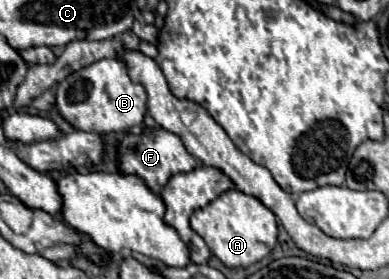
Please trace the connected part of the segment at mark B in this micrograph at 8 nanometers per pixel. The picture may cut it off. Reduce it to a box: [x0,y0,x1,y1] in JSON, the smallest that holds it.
[53,58,147,134]

